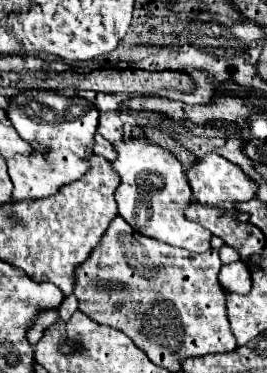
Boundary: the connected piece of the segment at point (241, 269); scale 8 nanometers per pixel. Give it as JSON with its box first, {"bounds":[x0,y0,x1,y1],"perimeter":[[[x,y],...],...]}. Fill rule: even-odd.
{"bounds":[219,261,251,295],"perimeter":[[[243,261],[229,263],[229,265],[221,267],[219,283],[227,293],[247,295],[251,291],[251,273]]]}

